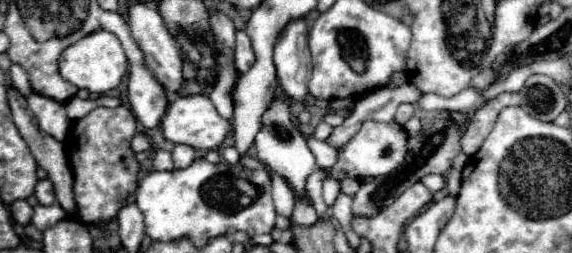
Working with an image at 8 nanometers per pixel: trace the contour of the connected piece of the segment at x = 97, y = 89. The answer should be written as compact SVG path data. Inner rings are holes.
M95 31L83 37L81 41L69 45L61 57L59 57L59 73L65 81L73 83L79 89L87 89L89 93L103 95L111 89L115 89L123 75L127 73L127 59L123 53L123 47L119 39L109 31Z

